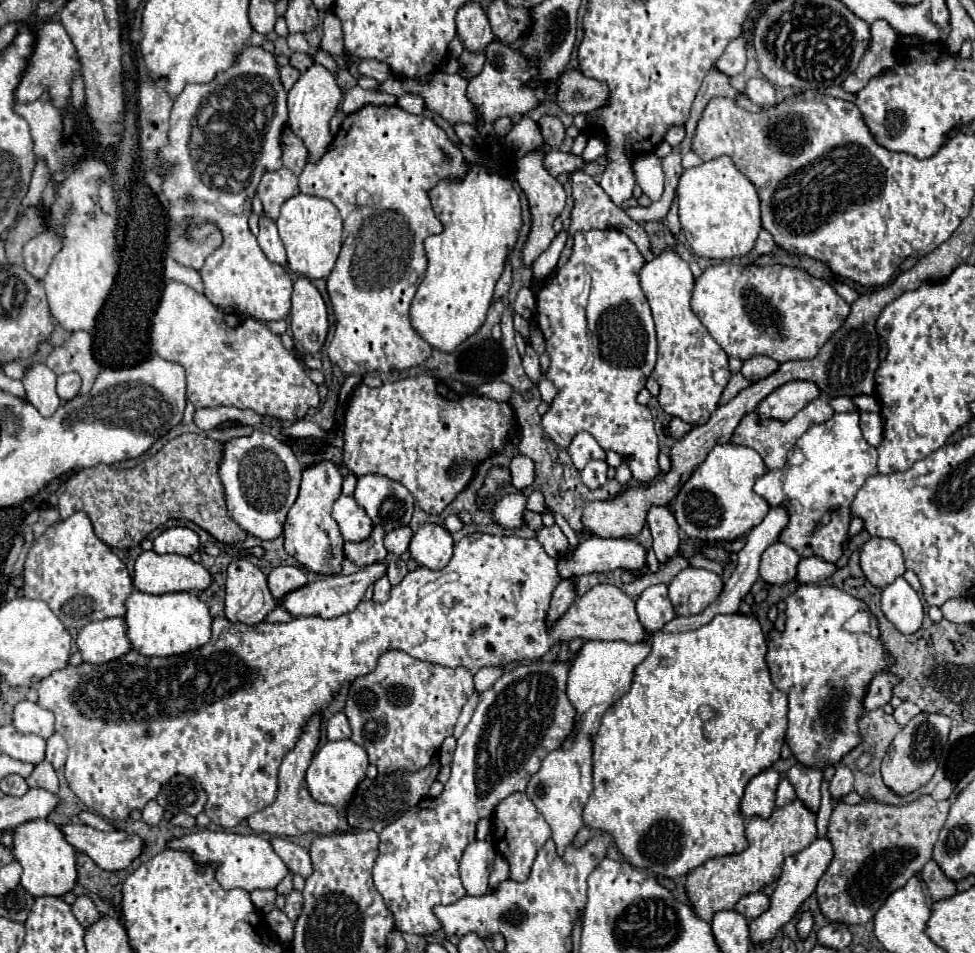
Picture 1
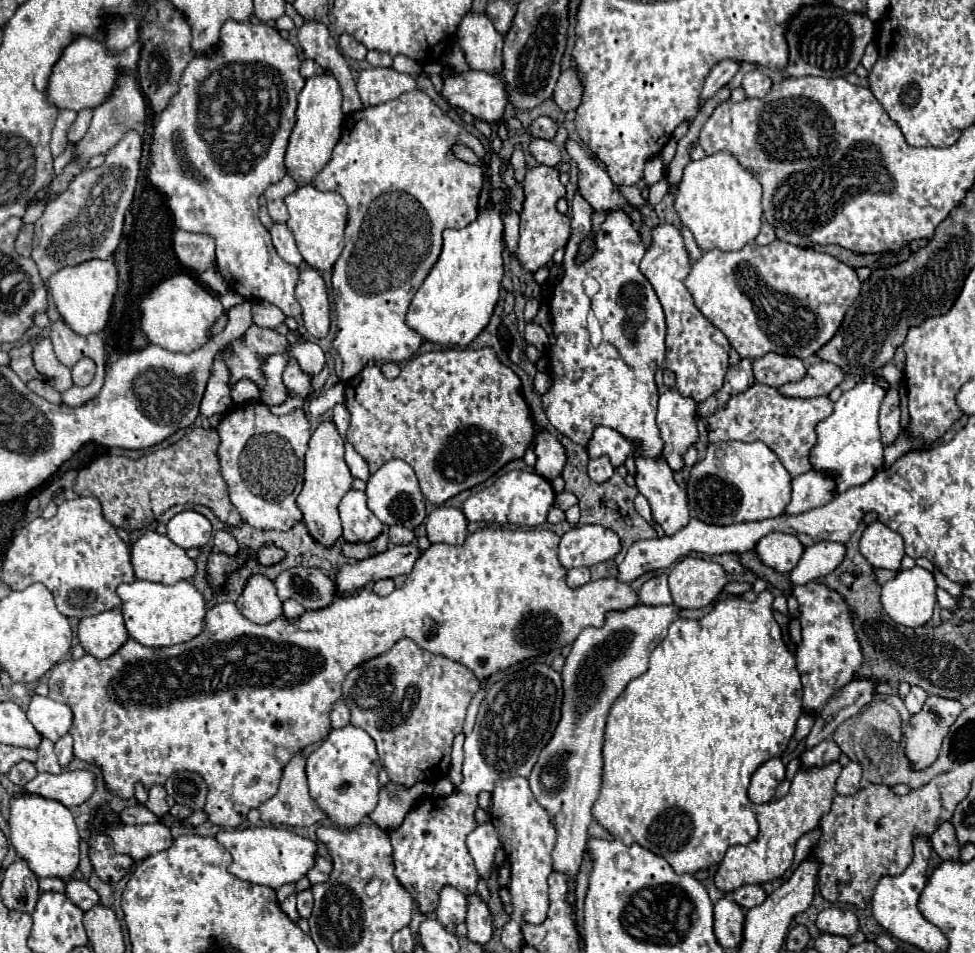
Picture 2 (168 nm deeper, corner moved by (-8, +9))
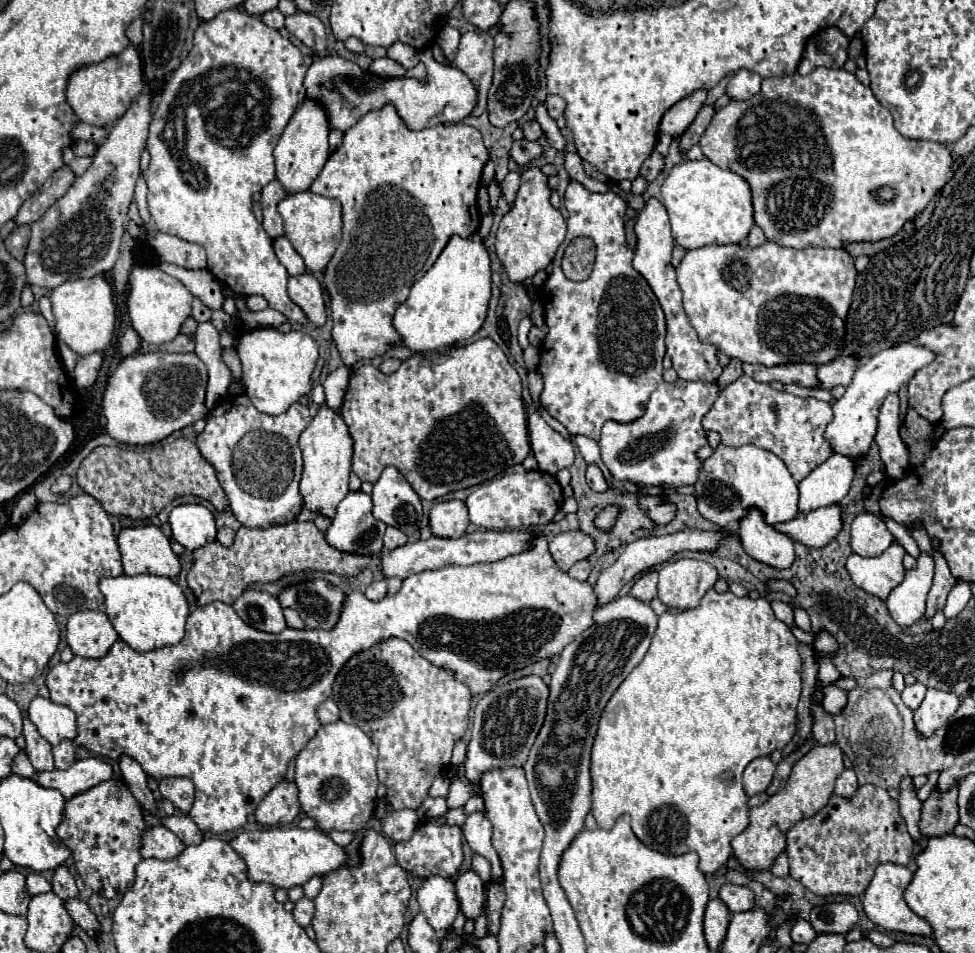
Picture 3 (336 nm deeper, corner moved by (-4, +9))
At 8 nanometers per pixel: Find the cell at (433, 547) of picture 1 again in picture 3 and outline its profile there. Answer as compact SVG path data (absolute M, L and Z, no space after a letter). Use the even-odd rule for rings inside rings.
M442 501L430 509L430 529L436 537L458 539L466 533L468 511L464 501Z

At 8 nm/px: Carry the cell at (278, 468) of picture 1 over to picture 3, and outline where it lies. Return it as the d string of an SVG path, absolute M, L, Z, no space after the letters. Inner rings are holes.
M244 393L228 395L208 413L206 429L196 437L196 445L204 459L216 469L228 505L244 527L268 529L272 525L292 523L298 517L302 509L302 497L298 493L302 475L298 439L308 423L308 407L300 403L290 405L290 409L280 415L264 415Z

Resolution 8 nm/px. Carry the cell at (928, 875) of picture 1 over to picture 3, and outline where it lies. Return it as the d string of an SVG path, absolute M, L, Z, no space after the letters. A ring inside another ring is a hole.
M958 785L940 795L932 791L932 795L924 801L922 817L920 817L920 831L924 837L940 837L952 833L952 829L958 825Z

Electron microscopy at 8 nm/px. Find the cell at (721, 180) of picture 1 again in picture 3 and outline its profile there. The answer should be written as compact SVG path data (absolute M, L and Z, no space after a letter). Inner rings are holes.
M708 159L682 161L676 165L662 185L662 203L670 215L672 235L684 249L742 243L754 225L750 183Z

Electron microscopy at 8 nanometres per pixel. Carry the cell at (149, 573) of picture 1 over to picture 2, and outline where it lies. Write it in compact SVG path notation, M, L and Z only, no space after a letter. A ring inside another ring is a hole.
M146 531L132 543L130 557L136 579L174 585L196 573L196 563L186 551L156 531Z

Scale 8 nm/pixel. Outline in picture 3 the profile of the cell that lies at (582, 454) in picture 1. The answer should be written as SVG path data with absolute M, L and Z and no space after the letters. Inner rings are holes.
M676 379L674 383L658 385L640 419L632 423L606 421L602 427L600 451L612 477L654 487L694 485L702 465L696 457L696 449L706 445L706 433L700 421L716 401L718 393L718 385L714 383Z

